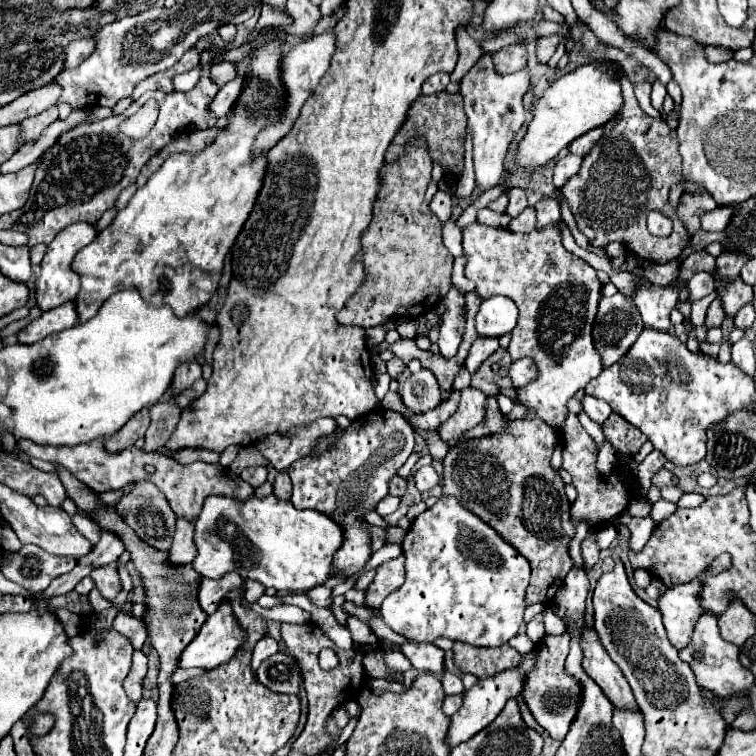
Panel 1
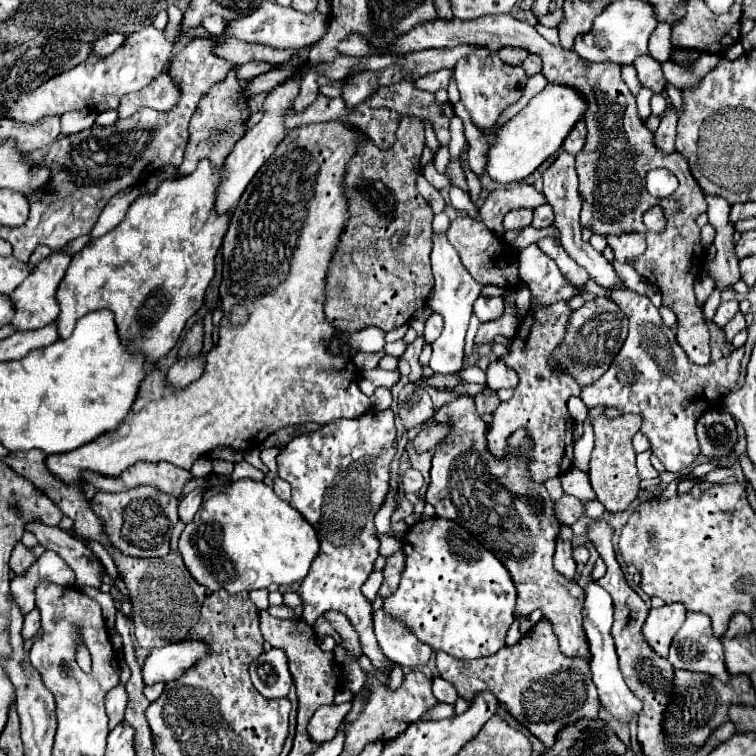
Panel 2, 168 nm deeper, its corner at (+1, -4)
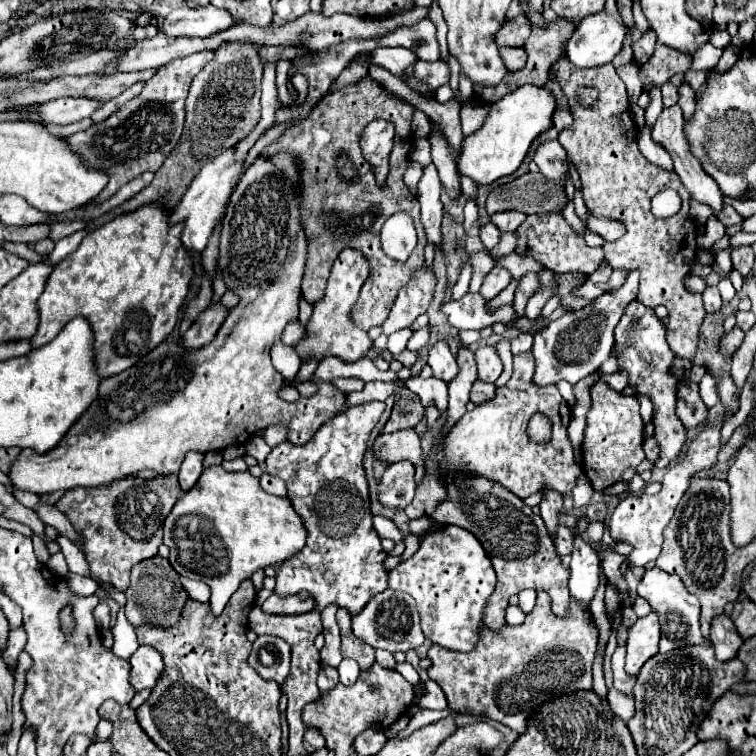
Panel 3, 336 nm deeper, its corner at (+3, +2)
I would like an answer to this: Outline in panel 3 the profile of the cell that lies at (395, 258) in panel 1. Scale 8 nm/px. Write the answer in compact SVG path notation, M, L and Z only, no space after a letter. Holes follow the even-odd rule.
M365 76L359 82L325 96L305 120L289 128L275 144L263 150L263 154L289 150L297 156L297 160L301 160L301 166L305 168L305 232L309 232L309 262L305 264L305 280L301 284L303 298L307 298L309 304L315 304L325 296L331 266L341 250L355 248L363 252L363 256L369 260L369 278L361 288L357 304L351 308L353 324L363 330L369 330L371 326L381 326L387 320L389 310L397 300L397 292L413 278L417 270L425 266L425 232L419 222L419 200L415 194L409 192L403 182L403 174L409 164L407 160L413 148L413 110L415 108L411 104L387 98L381 92L381 86L369 76ZM375 118L383 118L395 124L395 146L389 156L389 174L385 184L377 182L375 170L363 158L359 146L365 126ZM395 212L407 212L413 218L419 236L419 242L407 262L397 262L389 258L381 250L379 242L381 226Z

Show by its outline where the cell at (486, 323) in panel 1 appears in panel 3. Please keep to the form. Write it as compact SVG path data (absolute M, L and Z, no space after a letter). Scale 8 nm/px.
M495 266L483 280L483 286L479 290L479 294L483 296L483 300L491 300L495 298L507 284L511 282L511 272L507 268L501 268L501 266Z

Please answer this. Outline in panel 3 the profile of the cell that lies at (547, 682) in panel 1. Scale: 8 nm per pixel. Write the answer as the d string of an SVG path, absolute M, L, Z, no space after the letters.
M537 592L537 606L527 614L521 626L505 626L501 632L485 628L481 644L473 652L449 652L437 644L429 648L429 678L441 684L449 708L459 714L489 716L523 734L533 710L563 692L579 692L593 688L591 666L597 650L597 630L591 620L571 604L567 620L559 620L551 612L547 592Z

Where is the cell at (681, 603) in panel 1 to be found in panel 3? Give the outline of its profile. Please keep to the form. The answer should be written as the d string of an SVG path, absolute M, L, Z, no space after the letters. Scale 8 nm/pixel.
M651 612L645 618L639 618L629 628L625 670L631 676L637 676L641 666L659 652L659 636L661 636L661 624L657 618L657 612Z

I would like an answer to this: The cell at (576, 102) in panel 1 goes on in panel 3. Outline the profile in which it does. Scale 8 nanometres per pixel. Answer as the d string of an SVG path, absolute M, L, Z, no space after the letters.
M523 86L517 88L517 92L505 96L505 100L499 100L497 104L491 104L491 112L485 120L485 124L473 132L471 136L465 136L461 158L459 158L459 170L473 178L475 184L491 184L501 176L513 174L521 162L525 160L533 140L537 140L543 132L553 128L553 114L557 110L557 102L553 92L539 86Z

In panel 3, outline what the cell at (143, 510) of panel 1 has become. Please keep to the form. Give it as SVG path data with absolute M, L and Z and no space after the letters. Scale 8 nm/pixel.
M157 476L155 480L123 478L97 488L73 488L55 504L73 526L85 536L83 552L91 564L91 576L113 584L125 592L133 564L153 558L163 540L163 520L183 496L177 476Z

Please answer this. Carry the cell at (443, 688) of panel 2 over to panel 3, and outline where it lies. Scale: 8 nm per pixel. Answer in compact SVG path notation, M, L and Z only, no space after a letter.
M427 680L425 686L427 686L427 692L419 700L419 706L429 708L429 710L445 710L447 708L447 698L445 698L441 686L435 680Z

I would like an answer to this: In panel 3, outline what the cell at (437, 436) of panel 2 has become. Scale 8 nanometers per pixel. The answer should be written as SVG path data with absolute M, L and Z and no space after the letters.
M397 430L393 434L381 434L373 450L379 458L387 462L397 462L397 460L409 460L415 466L415 482L419 486L425 474L424 458L421 446L419 446L419 436L415 430Z

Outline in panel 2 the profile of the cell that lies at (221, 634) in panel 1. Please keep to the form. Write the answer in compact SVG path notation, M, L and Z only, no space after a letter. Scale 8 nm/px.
M175 642L155 648L149 652L141 668L143 682L145 686L153 686L157 682L177 680L205 654L207 654L207 646L203 642Z

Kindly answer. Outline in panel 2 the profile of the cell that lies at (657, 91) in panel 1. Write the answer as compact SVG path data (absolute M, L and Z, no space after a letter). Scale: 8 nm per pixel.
M642 55L633 62L633 66L641 86L647 86L655 94L661 94L665 90L665 78L659 62L649 55Z

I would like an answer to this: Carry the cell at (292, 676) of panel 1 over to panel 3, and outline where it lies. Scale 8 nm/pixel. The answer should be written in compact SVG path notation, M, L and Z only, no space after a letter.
M259 636L253 642L249 666L263 680L273 680L283 686L289 676L289 644L277 636Z

